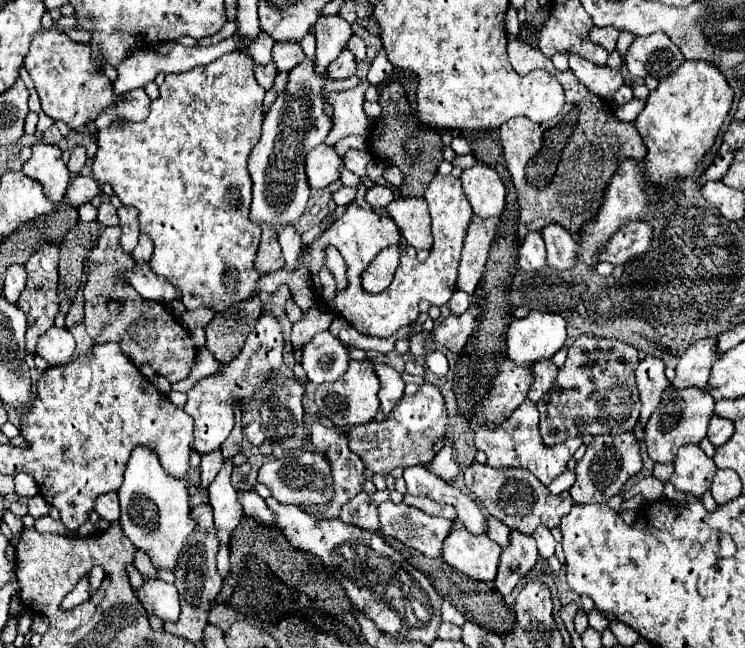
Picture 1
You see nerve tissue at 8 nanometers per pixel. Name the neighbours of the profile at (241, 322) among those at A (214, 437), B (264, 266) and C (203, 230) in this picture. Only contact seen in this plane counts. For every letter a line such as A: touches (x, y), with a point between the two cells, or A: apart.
A: touches (245, 340)
B: apart
C: touches (234, 305)

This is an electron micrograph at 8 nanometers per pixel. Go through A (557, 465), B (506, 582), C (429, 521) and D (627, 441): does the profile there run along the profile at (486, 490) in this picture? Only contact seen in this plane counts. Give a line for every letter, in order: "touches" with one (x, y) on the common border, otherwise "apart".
A: touches (520, 468)
B: touches (520, 531)
C: apart
D: touches (570, 497)

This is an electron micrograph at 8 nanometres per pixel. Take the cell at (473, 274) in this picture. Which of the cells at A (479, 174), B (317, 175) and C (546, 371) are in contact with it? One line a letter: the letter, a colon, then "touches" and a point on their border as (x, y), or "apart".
A: touches (485, 218)
B: apart
C: apart

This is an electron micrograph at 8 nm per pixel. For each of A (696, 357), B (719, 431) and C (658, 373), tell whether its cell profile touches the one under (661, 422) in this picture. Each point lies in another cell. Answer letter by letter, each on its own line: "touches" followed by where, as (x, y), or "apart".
A: touches (685, 388)
B: touches (707, 424)
C: touches (657, 406)

